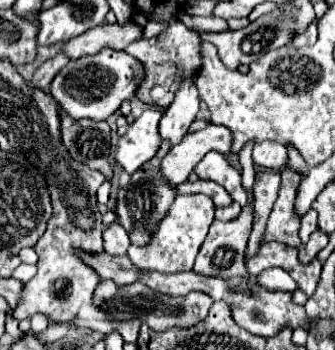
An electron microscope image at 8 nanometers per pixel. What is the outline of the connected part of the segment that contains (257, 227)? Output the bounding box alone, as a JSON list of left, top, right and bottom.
[248,172,280,254]

